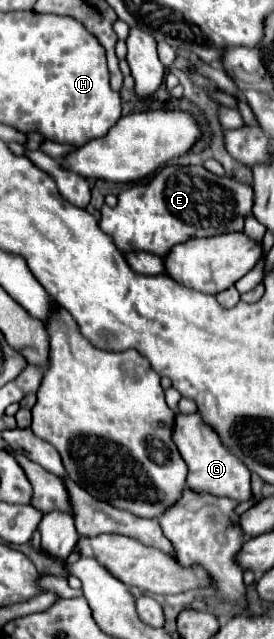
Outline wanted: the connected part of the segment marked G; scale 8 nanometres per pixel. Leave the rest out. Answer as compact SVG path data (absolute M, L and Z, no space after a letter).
M176 412L172 440L182 460L188 466L188 476L186 476L188 488L196 492L210 492L216 496L228 496L238 502L246 502L252 496L250 470L222 444L220 436L210 428L210 424L202 420L202 416L198 416L198 412L194 414Z

